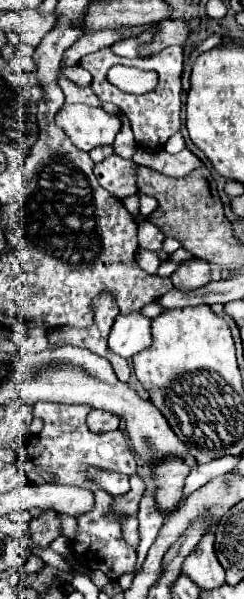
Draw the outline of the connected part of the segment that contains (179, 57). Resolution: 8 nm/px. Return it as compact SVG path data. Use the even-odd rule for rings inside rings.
M167 47L165 51L161 51L159 55L153 55L149 59L125 59L125 57L117 57L113 55L111 49L101 49L97 53L89 53L85 57L81 57L79 61L81 67L85 67L91 75L93 75L93 85L91 89L95 91L95 95L101 101L109 101L115 103L131 121L131 129L135 133L135 141L139 143L139 147L143 149L163 149L165 143L179 131L181 125L181 69L183 69L183 49L181 47ZM113 65L127 65L127 67L137 67L143 71L155 71L159 75L159 87L155 87L149 93L143 95L133 95L133 93L125 93L121 89L117 89L115 85L111 85L107 81L107 71Z

